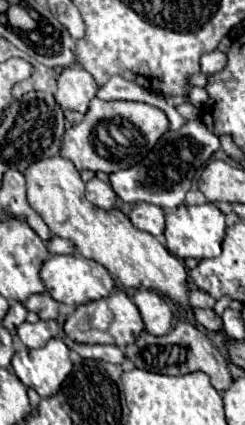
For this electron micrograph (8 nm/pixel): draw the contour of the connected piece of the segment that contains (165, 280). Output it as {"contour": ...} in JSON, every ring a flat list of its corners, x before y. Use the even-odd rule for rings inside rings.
{"contour":[[62,156,44,158,26,168,26,192,28,204,44,218,50,230,66,240,72,240,84,258,100,262,110,274,114,274,126,288,154,288,166,298,174,300,178,306,188,308,188,284,186,268,182,260,170,254,154,236,140,232,132,226,126,214,120,210,96,208,84,196,84,182,80,172,70,160]]}

